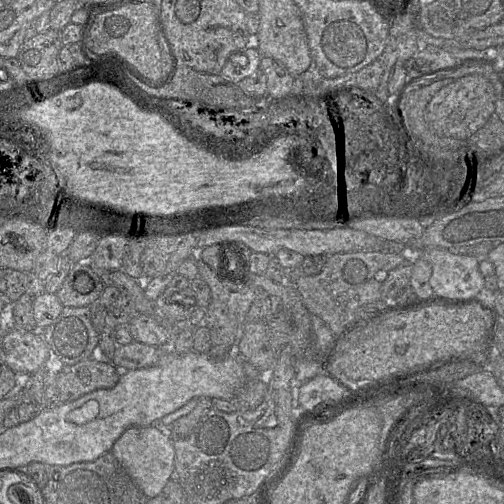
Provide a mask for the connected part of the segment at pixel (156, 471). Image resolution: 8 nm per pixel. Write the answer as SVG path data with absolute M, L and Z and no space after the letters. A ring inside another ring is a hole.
M135 426L128 428L111 451L127 470L145 495L151 499L159 496L175 473L174 442L154 426Z

